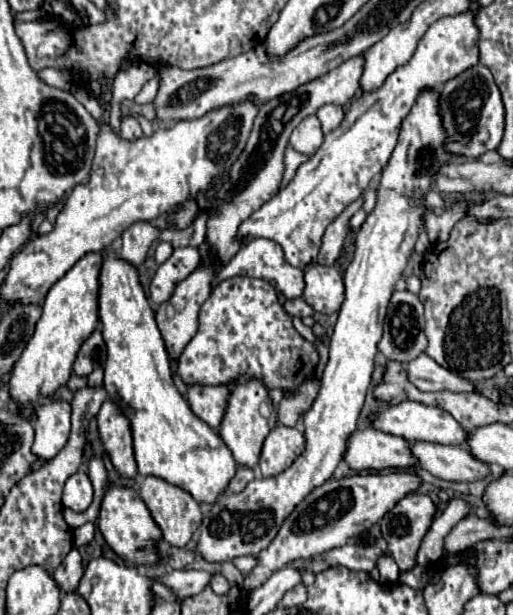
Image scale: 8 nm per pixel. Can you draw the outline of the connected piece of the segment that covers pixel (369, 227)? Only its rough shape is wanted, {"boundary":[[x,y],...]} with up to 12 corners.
{"boundary":[[419,93],[355,235],[305,451],[221,495],[197,551],[257,555],[357,429],[447,131]]}

